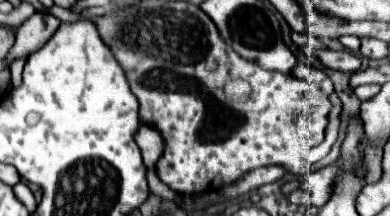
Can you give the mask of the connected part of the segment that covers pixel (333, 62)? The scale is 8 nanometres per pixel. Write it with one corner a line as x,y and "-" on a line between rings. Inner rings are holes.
307,50
307,52
309,54
315,54
323,62
323,66
327,66
327,68
335,71
353,73
359,70
362,65
362,60
359,55
345,50
320,50
315,52
313,50

